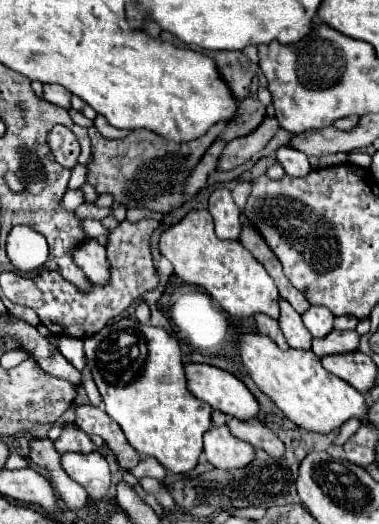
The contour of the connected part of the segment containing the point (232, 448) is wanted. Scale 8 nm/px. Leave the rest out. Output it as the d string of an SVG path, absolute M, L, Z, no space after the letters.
M220 425L206 431L204 457L218 469L240 469L254 459L254 447L234 437L226 425Z

